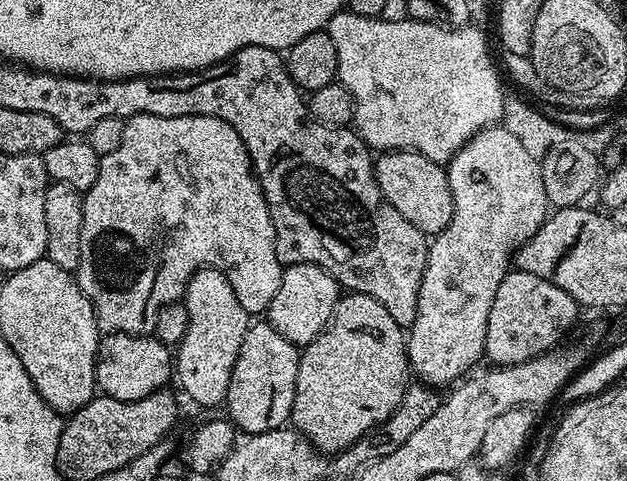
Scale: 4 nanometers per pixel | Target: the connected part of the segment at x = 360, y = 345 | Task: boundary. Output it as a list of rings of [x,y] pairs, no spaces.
[[[347,292],[339,300],[329,325],[315,341],[301,350],[294,384],[294,398],[289,424],[297,429],[319,453],[337,455],[361,437],[371,433],[400,407],[404,391],[412,381],[410,360],[406,357],[407,334],[403,326],[388,315],[384,303],[376,303],[372,295]]]

